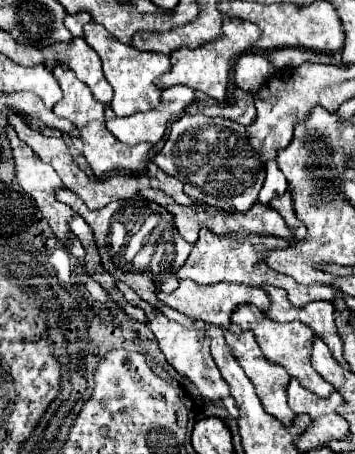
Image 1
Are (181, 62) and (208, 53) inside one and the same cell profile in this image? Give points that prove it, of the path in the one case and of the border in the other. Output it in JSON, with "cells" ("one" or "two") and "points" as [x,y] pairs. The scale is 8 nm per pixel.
{"cells":"one","points":[[198,63]]}

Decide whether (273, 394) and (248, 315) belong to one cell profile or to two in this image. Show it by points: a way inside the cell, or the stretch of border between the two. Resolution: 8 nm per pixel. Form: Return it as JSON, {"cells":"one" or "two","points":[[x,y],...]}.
{"cells":"two","points":[[244,331],[252,331],[265,358],[269,362],[285,368],[287,374],[292,377]]}

